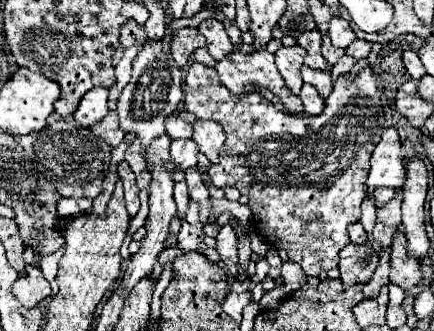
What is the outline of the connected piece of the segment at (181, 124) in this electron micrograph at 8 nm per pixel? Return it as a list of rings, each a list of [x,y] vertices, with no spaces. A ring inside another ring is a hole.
[[[173,115],[167,119],[167,135],[171,139],[191,139],[193,135],[193,125],[187,123],[185,119],[181,119],[179,115]]]

